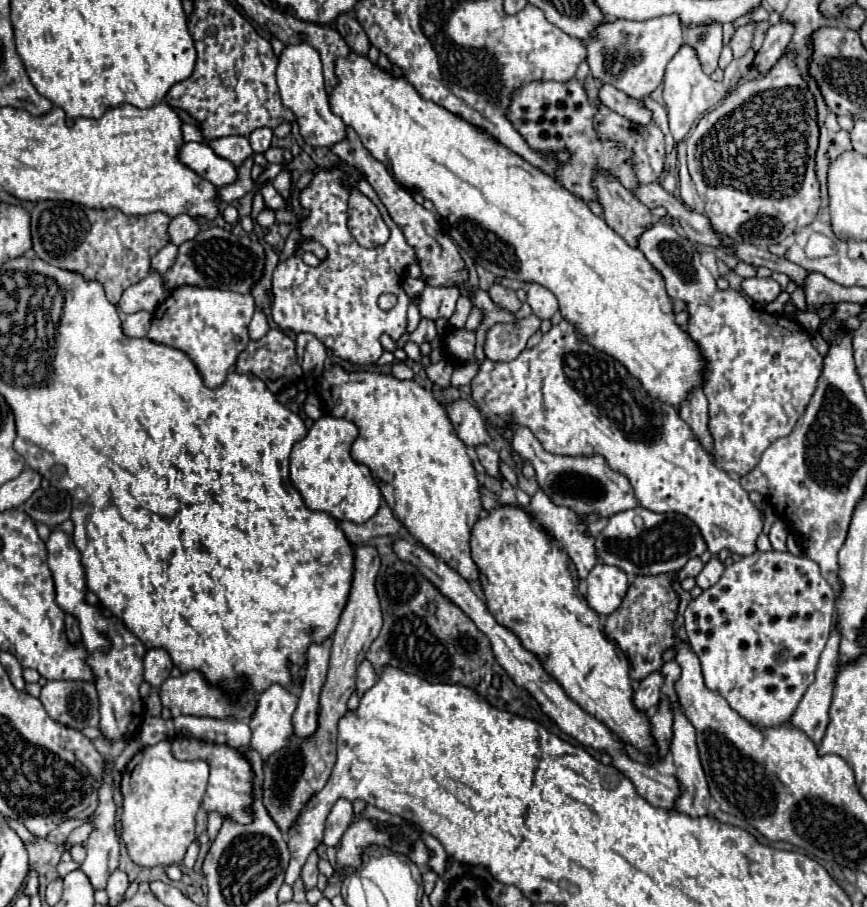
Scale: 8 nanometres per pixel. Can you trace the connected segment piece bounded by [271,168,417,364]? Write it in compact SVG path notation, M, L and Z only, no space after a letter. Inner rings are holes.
M333 168L329 172L321 170L319 174L313 176L311 184L299 194L301 206L309 208L307 220L301 222L301 234L305 238L311 238L311 240L317 240L319 244L323 244L329 254L317 268L307 266L302 259L292 259L291 257L281 260L273 272L273 306L271 308L273 308L273 320L279 328L283 328L283 330L289 328L293 332L311 332L327 348L331 348L337 356L341 356L353 364L371 364L371 362L377 362L381 352L383 352L381 342L379 342L381 334L387 332L393 340L399 340L407 332L407 306L411 300L407 298L407 294L401 288L401 274L405 272L407 264L417 262L417 256L415 256L413 248L405 242L405 236L401 234L399 226L389 218L385 206L381 204L379 196L375 194L375 190L371 188L371 184L367 180L359 182L359 192L363 192L379 208L385 224L391 230L389 240L383 246L371 248L371 250L367 250L355 242L355 238L351 236L347 226L349 190L345 186L341 186L341 176L337 176L337 168ZM383 292L391 292L391 294L399 296L397 306L387 310L387 312L381 310L377 304L377 298Z

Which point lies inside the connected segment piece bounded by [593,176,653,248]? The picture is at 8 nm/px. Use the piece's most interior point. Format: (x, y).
(624, 213)

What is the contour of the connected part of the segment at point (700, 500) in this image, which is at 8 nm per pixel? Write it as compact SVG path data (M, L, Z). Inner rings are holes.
M561 320L561 324L553 326L553 336L543 336L539 346L523 350L509 364L485 360L471 382L471 396L491 424L503 430L509 420L517 426L527 426L551 454L603 456L611 470L627 476L635 490L635 498L643 508L653 512L677 512L691 518L701 530L711 554L717 554L723 548L741 556L757 552L755 542L763 532L763 512L749 500L749 492L715 464L691 426L681 420L675 406L661 400L651 402L641 382L637 380L635 386L635 378L621 362L583 342L571 322Z

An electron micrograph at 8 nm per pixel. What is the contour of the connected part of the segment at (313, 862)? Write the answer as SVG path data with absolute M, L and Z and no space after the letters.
M313 850L313 854L309 854L309 858L307 858L305 866L303 866L303 872L301 872L301 878L303 878L307 890L317 886L317 878L319 878L317 864L319 864L319 854L317 854L317 850Z

